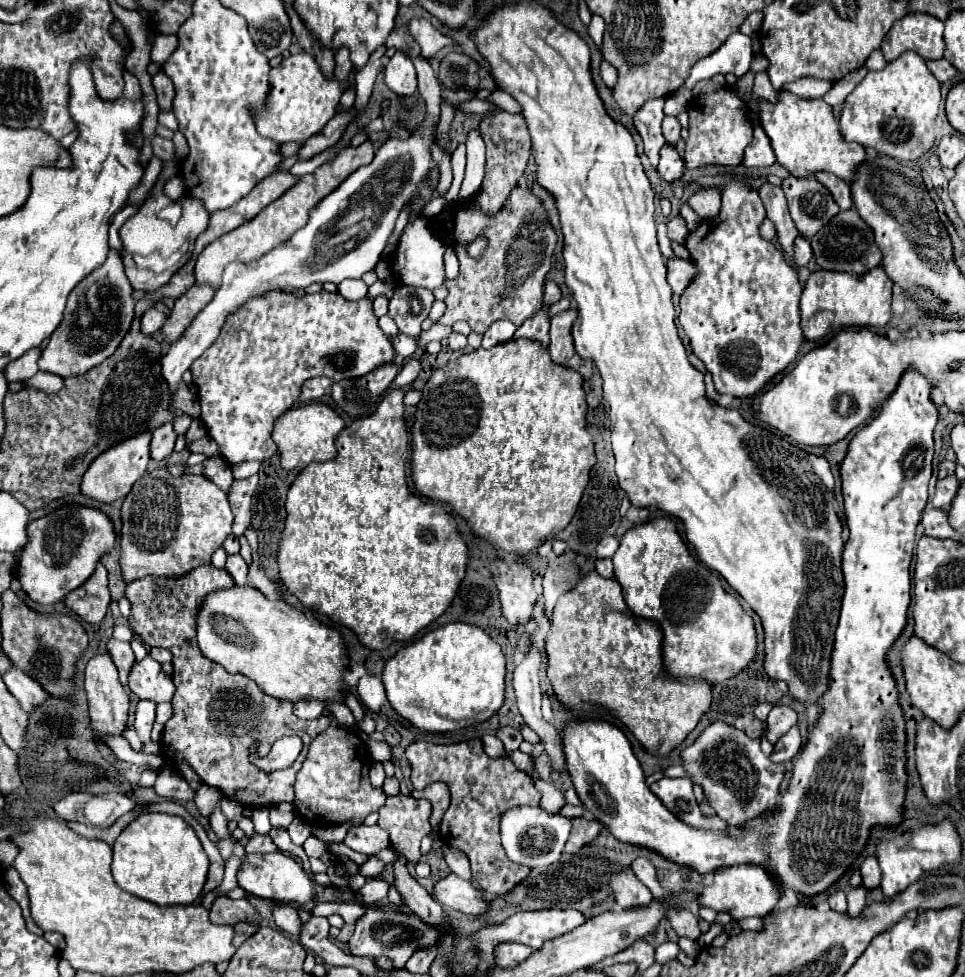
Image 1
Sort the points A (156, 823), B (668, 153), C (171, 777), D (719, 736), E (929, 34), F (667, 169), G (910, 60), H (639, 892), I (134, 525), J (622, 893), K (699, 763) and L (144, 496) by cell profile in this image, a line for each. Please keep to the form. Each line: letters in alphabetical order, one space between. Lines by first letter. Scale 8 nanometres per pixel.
A
B F
C
D K
E
G
H J
I L

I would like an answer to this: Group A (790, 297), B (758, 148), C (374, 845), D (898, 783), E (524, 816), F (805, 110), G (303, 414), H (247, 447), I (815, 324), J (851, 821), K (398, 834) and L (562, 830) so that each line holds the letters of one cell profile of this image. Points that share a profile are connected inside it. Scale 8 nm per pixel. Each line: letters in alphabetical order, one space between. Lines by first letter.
A
B
C
D J
E L
F
G
H
I
K

